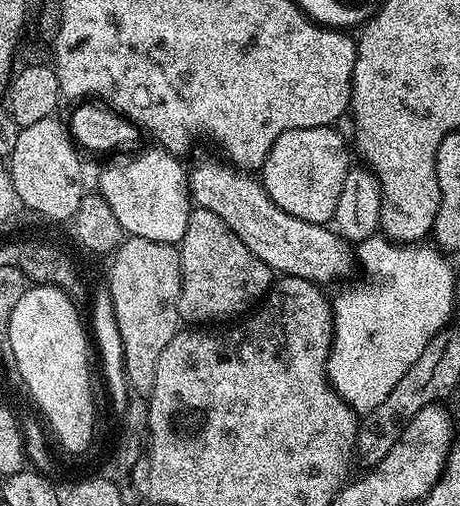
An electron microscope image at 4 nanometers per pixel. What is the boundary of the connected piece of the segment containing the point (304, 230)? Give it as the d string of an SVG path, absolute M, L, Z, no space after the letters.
M221 158L218 159L202 159L194 168L189 168L191 200L197 206L216 213L216 217L220 217L220 221L224 221L224 225L228 225L228 229L232 229L232 233L236 233L236 237L240 237L240 241L244 241L244 245L248 245L248 249L252 249L252 253L256 253L256 257L260 257L260 261L264 261L264 265L268 265L271 272L279 276L291 275L319 285L327 285L326 283L332 282L333 279L340 278L350 266L355 266L356 259L351 246L337 231L327 224L304 221L300 217L292 217L292 213L284 213L284 209L280 209L280 205L276 205L276 201L268 197L268 193L262 187L261 178L254 176L253 179L250 176L253 174Z

